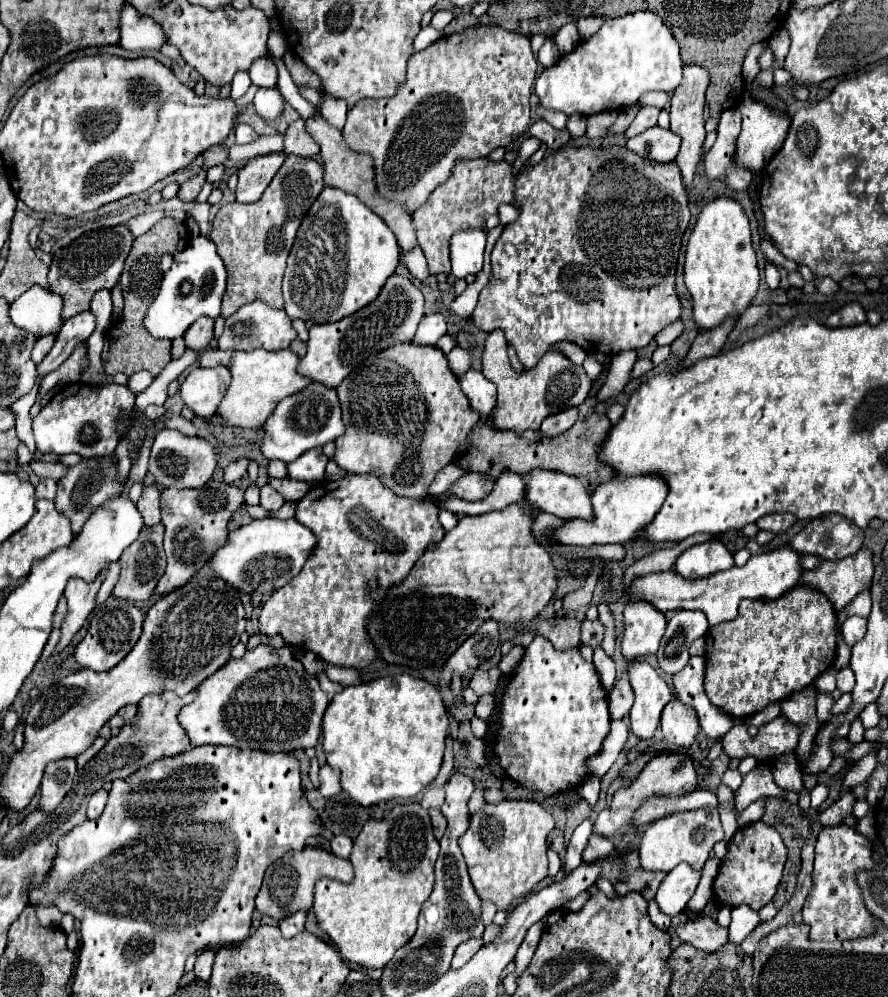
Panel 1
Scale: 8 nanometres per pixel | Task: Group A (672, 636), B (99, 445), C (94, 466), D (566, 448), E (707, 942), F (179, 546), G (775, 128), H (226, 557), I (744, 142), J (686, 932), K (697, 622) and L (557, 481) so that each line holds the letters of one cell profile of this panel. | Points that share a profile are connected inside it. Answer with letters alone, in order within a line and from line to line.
A K
B
C
D
E J
F
G I
H
L

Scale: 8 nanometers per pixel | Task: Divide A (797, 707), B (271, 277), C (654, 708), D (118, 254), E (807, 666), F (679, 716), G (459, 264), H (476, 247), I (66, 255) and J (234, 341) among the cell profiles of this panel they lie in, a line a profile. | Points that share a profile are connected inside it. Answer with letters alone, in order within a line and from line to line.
A
B
C
D I
E
F
G H
J

